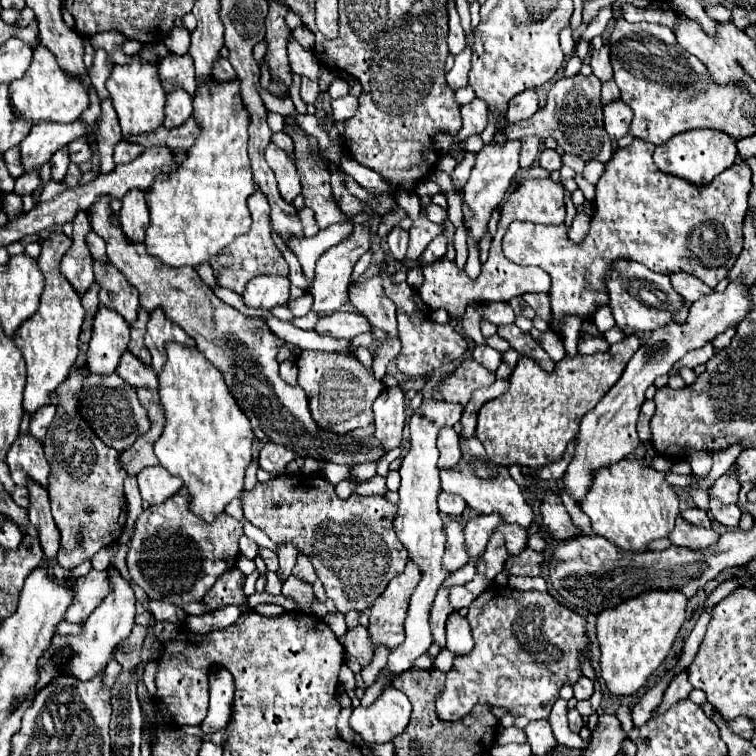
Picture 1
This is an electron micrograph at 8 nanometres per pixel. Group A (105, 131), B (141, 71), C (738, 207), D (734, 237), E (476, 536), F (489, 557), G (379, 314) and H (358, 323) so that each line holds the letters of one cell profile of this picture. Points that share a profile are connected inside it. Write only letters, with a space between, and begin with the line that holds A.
A
B
C D
E
F
G
H

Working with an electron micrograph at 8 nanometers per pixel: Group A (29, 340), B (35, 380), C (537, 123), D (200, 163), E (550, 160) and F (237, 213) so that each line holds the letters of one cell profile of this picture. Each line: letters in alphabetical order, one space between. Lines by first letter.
A B
C
D F
E

